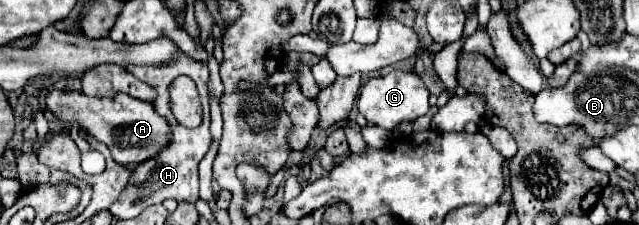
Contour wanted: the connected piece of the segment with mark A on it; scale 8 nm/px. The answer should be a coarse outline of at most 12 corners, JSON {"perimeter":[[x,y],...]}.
{"perimeter":[[49,90],[47,110],[137,166],[169,142],[149,102]]}

